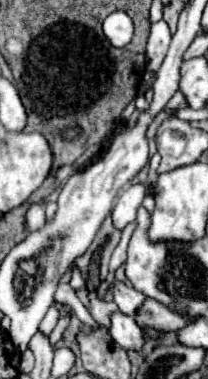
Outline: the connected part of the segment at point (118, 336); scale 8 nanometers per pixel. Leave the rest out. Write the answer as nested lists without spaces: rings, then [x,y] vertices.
[[[114,312],[112,314],[112,326],[110,326],[110,336],[112,340],[122,346],[126,352],[134,350],[140,352],[144,346],[144,334],[142,328],[136,324],[134,318],[122,314],[122,312]]]

